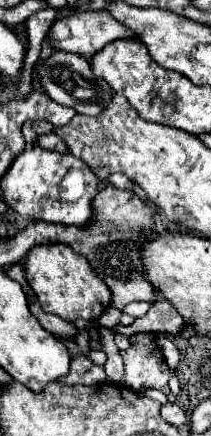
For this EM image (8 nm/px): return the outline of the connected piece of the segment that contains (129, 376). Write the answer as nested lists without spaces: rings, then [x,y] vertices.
[[[158,343],[130,345],[126,351],[120,351],[120,355],[124,361],[124,375],[120,383],[124,387],[132,391],[148,387],[148,389],[158,389],[166,395],[170,393],[168,381],[172,377],[178,377],[178,371],[166,365]]]

